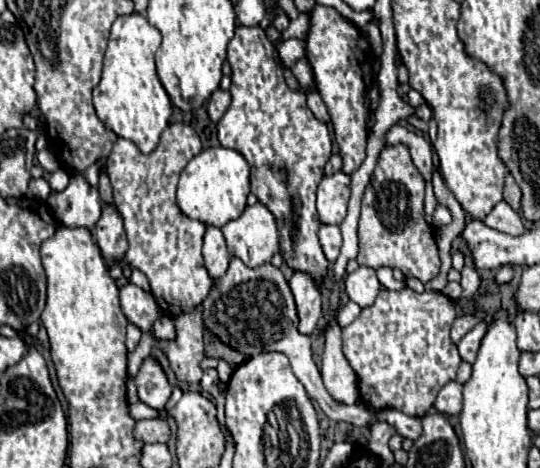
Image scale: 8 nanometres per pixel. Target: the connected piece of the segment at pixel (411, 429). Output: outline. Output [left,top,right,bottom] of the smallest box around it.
[377,410,421,440]

